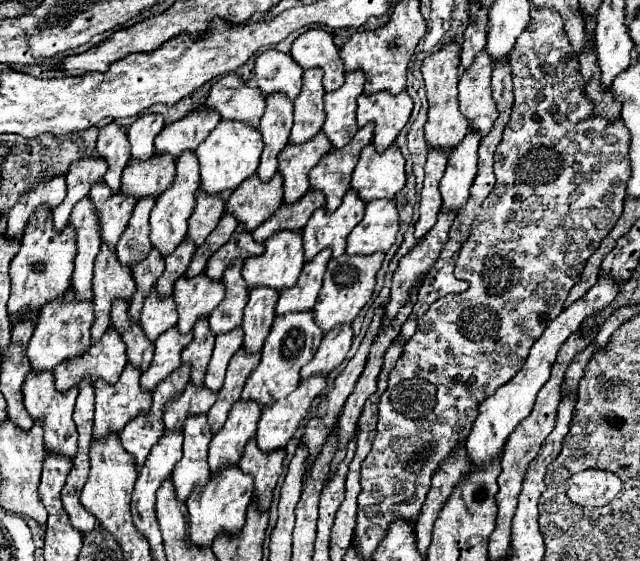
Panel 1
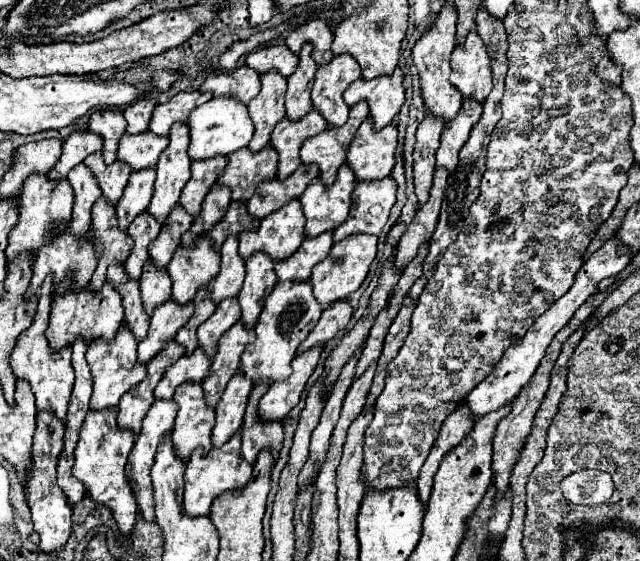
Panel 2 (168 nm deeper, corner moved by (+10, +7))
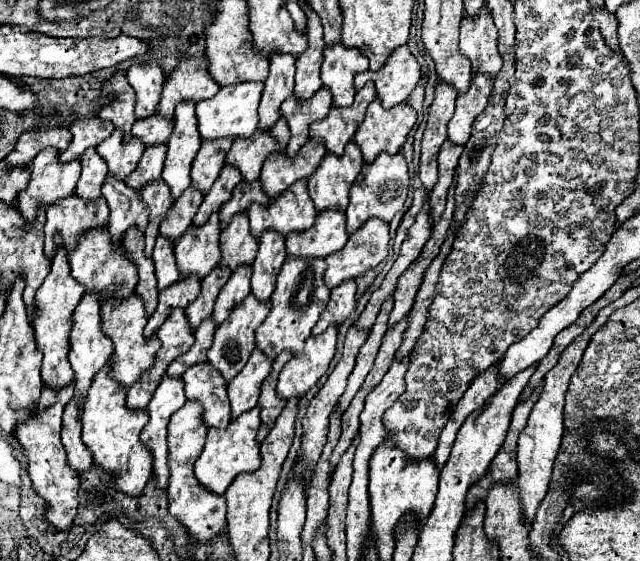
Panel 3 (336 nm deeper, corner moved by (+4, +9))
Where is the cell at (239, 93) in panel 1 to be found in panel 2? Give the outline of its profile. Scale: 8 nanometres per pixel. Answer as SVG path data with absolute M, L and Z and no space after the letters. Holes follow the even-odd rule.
M248 65L234 71L208 71L206 81L200 91L210 91L212 95L234 95L244 105L250 103L260 91L260 75Z

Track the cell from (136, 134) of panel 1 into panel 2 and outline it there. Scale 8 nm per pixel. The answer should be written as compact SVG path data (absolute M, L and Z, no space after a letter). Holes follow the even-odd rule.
M140 99L140 101L132 103L132 105L128 105L126 111L124 111L124 117L128 121L126 133L134 135L134 133L148 131L148 123L150 123L154 107L156 107L154 99Z

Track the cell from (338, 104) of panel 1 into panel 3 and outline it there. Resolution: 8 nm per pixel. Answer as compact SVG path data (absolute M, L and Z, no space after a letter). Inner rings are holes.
M334 45L324 49L322 83L330 89L334 107L350 107L354 103L354 75L368 69L368 59L356 49Z

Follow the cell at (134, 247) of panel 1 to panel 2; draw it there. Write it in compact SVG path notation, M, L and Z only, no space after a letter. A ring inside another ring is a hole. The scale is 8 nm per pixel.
M156 167L132 171L124 195L116 205L120 229L128 229L134 217L148 207L154 193L154 179L156 179Z

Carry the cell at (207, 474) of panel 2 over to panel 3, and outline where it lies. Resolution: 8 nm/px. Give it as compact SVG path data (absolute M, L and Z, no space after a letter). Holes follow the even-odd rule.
M254 407L252 411L246 411L244 415L230 421L230 425L222 431L208 429L204 451L194 463L194 475L204 489L212 491L214 495L224 495L224 491L230 487L236 475L252 473L260 467L260 445L256 443L258 427L260 427L260 407Z

